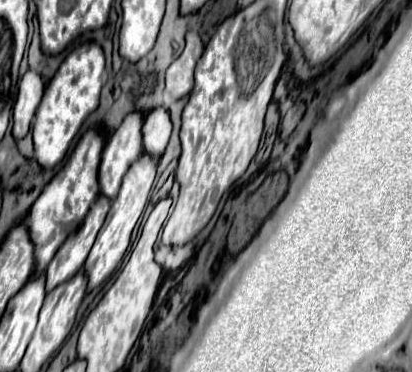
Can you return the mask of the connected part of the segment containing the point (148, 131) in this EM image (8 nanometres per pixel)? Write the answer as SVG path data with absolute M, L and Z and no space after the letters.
M156 107L152 109L146 117L144 117L144 125L142 125L142 137L144 137L144 151L156 159L162 157L168 139L170 139L170 131L172 131L172 121L170 121L170 113L164 107Z

